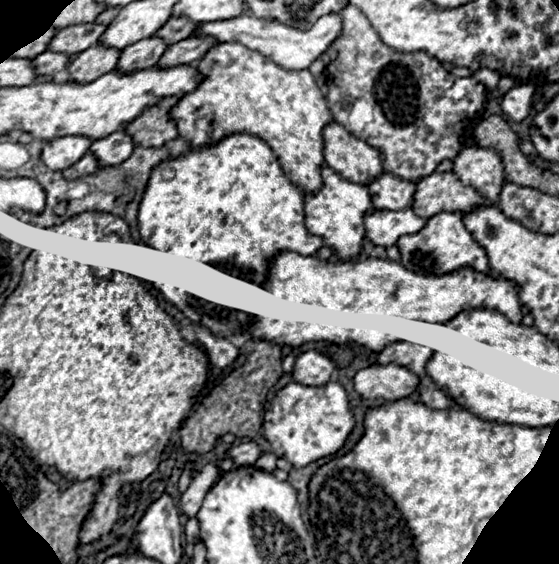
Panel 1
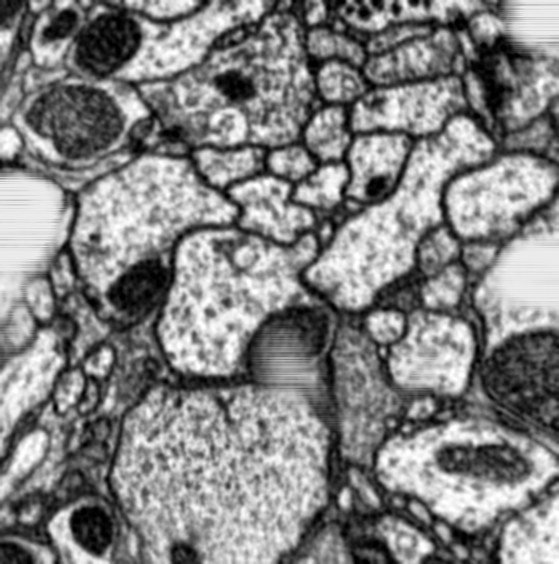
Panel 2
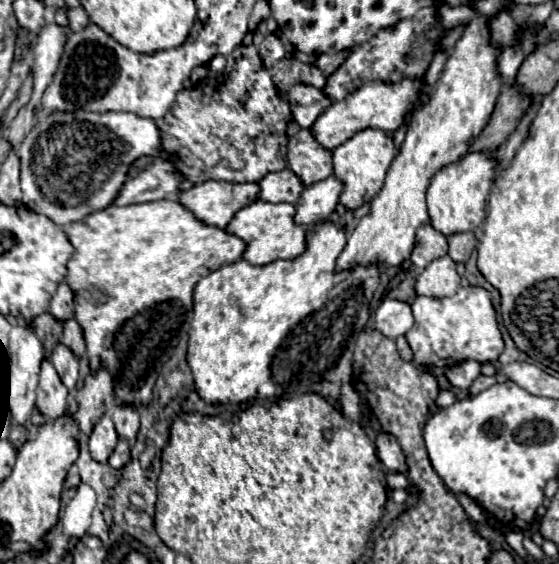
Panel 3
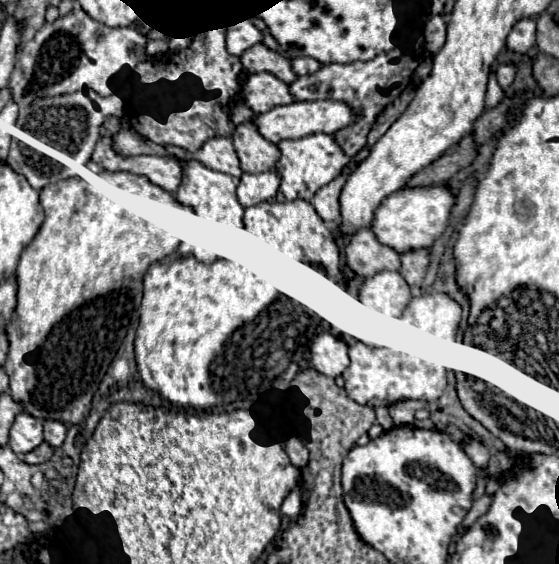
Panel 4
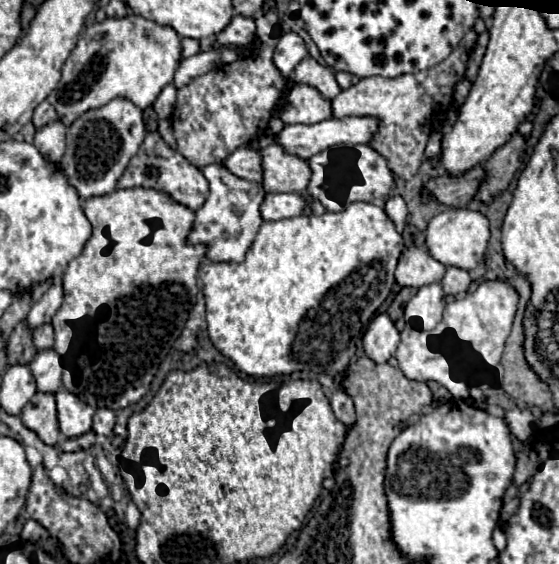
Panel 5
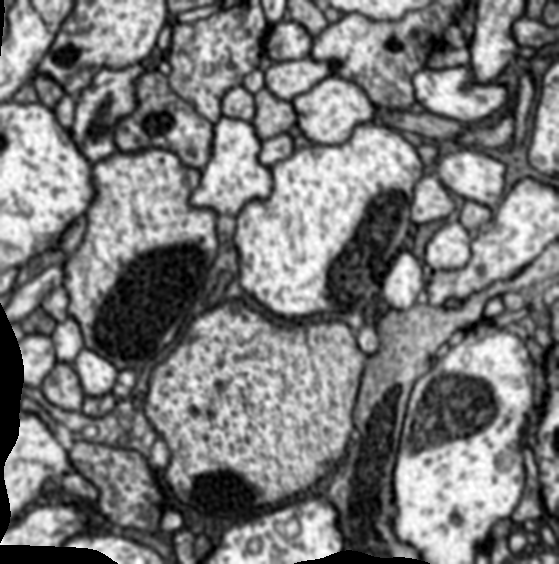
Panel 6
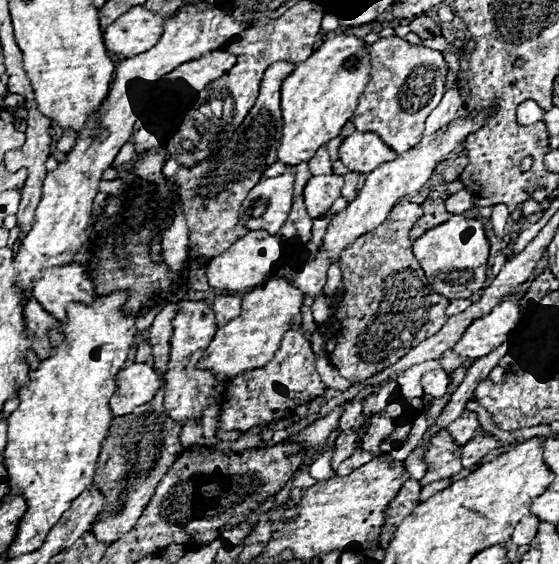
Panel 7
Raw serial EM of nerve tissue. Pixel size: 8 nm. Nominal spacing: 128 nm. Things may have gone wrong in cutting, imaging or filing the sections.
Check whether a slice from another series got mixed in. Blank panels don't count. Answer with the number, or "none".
7

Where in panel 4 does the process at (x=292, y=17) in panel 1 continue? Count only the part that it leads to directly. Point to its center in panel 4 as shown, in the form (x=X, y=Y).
(x=54, y=135)

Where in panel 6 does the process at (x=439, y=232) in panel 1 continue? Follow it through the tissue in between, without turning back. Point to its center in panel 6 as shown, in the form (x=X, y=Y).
(x=327, y=115)

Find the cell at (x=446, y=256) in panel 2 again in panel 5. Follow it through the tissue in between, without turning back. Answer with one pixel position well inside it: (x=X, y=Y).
(x=416, y=268)

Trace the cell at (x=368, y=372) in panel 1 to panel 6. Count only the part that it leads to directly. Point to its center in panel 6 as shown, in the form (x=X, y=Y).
(x=450, y=248)

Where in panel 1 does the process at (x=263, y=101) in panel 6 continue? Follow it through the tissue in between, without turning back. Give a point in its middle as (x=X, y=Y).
(x=439, y=192)

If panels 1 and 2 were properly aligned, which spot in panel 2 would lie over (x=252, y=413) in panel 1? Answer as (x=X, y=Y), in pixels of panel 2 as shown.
(x=381, y=392)

